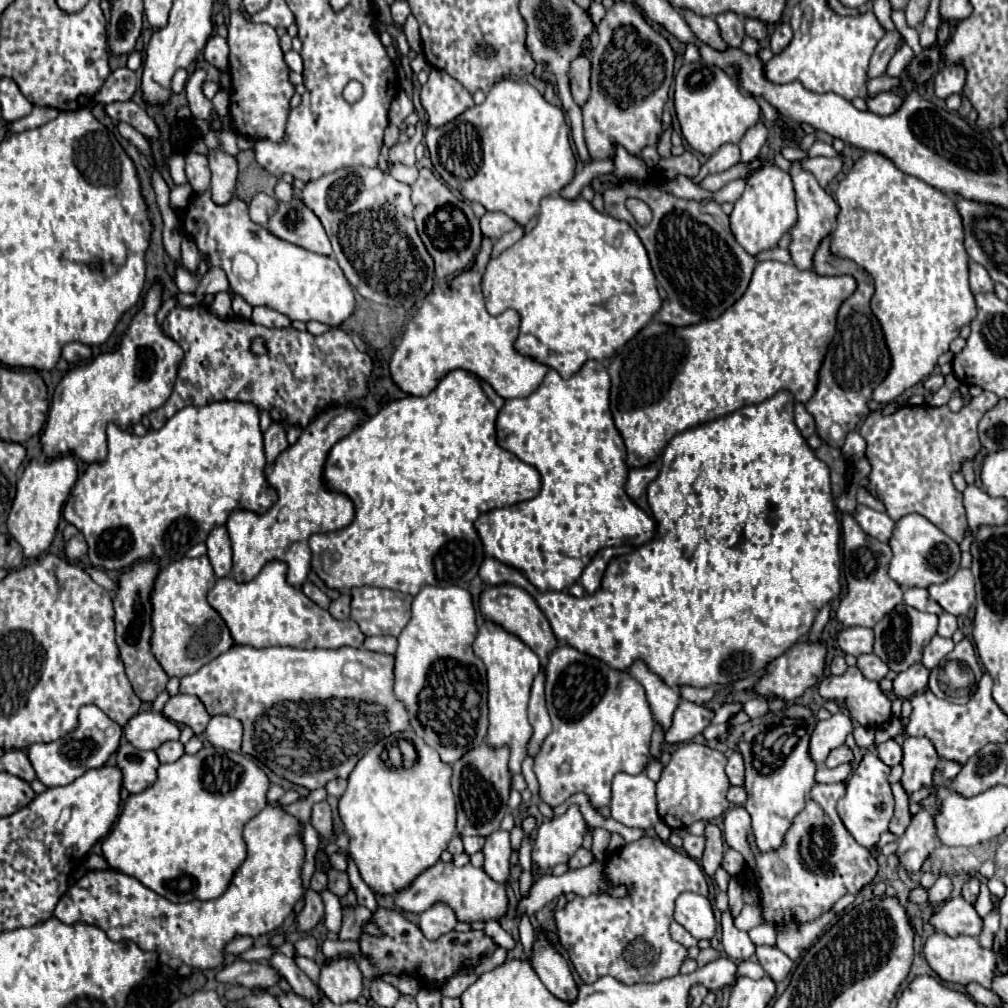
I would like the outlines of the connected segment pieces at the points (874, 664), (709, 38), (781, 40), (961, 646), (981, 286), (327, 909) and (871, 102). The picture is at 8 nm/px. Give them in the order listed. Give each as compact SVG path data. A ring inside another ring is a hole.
M872 652L858 656L858 668L868 680L876 680L876 682L880 682L888 672L888 666Z
M684 10L684 18L690 26L690 30L694 32L694 36L710 46L710 48L716 48L718 52L724 52L728 48L728 44L724 44L722 36L720 36L720 28L716 28L716 20L714 18L704 18L704 16L696 16L692 14L690 10Z
M780 22L780 24L776 26L772 38L770 38L770 48L772 48L772 52L774 52L774 54L780 54L780 52L788 46L790 40L792 40L792 28L790 28L790 24L788 24L788 22Z
M962 638L962 642L958 642L958 644L954 646L954 650L946 656L946 660L958 660L958 662L968 664L968 666L972 668L976 680L980 680L980 676L982 676L982 668L980 668L980 664L978 664L976 654L974 654L974 646L968 638Z
M970 260L968 270L970 270L970 290L972 292L992 292L994 290L994 282L982 264Z
M330 890L320 892L320 896L322 896L322 902L326 904L326 906L324 906L322 922L324 922L324 926L326 926L330 932L338 932L340 926L342 926L342 908L340 908L340 902L338 902L338 898L336 898Z
M882 92L876 96L866 96L864 100L868 104L868 110L874 114L880 114L880 116L888 116L888 114L896 112L902 104L902 96L898 96L894 92Z

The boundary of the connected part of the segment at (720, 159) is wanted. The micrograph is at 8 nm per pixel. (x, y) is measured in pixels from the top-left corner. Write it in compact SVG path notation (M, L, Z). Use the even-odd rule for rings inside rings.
M724 144L720 150L716 150L708 162L700 168L700 172L692 178L694 184L700 184L708 174L716 174L716 172L724 172L728 168L732 168L734 164L738 164L740 160L740 150L736 144Z

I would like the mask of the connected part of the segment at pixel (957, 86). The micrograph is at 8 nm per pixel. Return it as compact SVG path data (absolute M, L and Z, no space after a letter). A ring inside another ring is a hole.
M952 66L952 68L942 68L934 76L934 92L938 98L948 98L950 94L960 94L962 86L966 80L966 72L962 66Z

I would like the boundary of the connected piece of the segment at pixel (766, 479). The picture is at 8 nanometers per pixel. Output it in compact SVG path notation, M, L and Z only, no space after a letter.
M778 392L776 396L768 398L762 404L744 406L728 416L722 416L714 422L700 424L686 432L676 434L660 456L660 474L648 486L648 504L656 520L656 534L650 542L638 546L636 550L612 558L608 564L602 584L594 594L584 594L582 598L574 598L568 592L538 592L516 568L510 568L496 558L484 558L480 564L478 576L482 582L496 586L496 584L514 584L528 590L540 610L550 620L554 636L558 642L576 648L588 656L596 656L610 668L626 672L636 660L642 660L648 670L658 674L670 688L694 686L706 688L714 684L730 684L754 674L760 674L762 668L784 654L792 644L796 644L804 634L810 632L818 610L832 598L840 594L840 524L836 518L836 506L830 492L830 470L828 466L814 456L808 448L806 440L800 436L794 424L794 398L790 392Z

